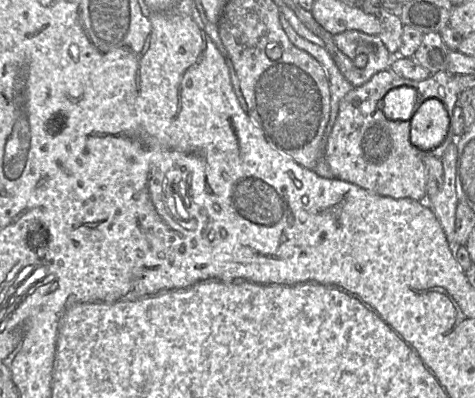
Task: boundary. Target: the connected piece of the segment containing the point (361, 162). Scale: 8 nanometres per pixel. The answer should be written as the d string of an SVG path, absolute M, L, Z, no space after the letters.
M389 69L376 73L367 83L354 87L340 101L338 115L328 137L324 153L325 161L334 175L334 180L344 181L366 191L392 198L412 198L418 201L423 201L427 198L427 159L435 157L442 161L442 156L449 143L442 143L434 151L430 152L420 150L410 140L411 120L393 121L385 117L382 112L384 96L391 89L405 85L411 86L418 91L415 113L426 100L437 99L444 104L450 119L452 118L453 109L457 105L459 96L459 84L454 75L447 71L441 71L431 75L428 79L416 81L400 77Z

